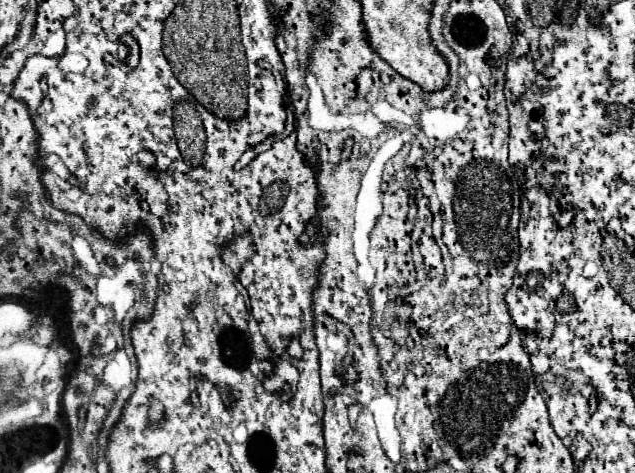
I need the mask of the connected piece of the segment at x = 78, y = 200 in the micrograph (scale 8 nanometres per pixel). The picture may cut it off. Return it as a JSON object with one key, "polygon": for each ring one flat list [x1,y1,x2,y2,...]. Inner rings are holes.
{"polygon":[[43,174,43,184,49,192,49,198,55,208,59,210,87,210,89,194,85,194,81,188,71,186,67,180,59,178,57,174]]}

